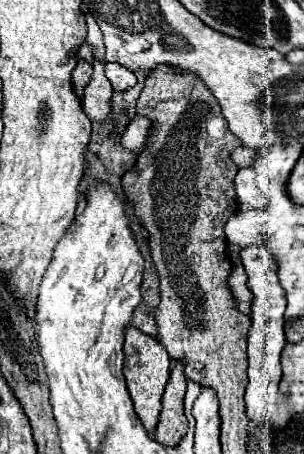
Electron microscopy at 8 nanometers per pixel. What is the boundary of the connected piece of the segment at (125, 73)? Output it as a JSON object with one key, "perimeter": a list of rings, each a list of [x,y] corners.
{"perimeter":[[[112,62],[106,64],[106,76],[112,82],[114,90],[128,90],[136,85],[136,76],[134,72],[130,72],[128,68]]]}

